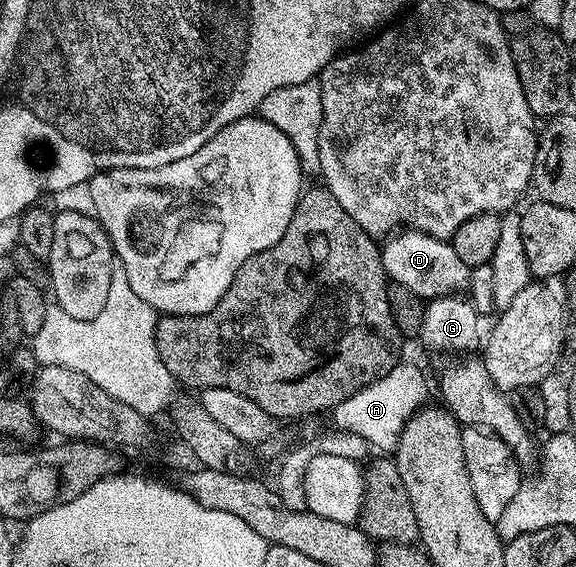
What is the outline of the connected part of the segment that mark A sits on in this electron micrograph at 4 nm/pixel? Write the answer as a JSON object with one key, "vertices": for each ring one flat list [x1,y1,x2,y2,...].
{"vertices":[[400,361,388,375,335,405,331,411,332,424,338,430,361,436,374,450,379,449,378,452,391,453,399,442,405,423,428,402,428,393,422,371,411,363]]}

